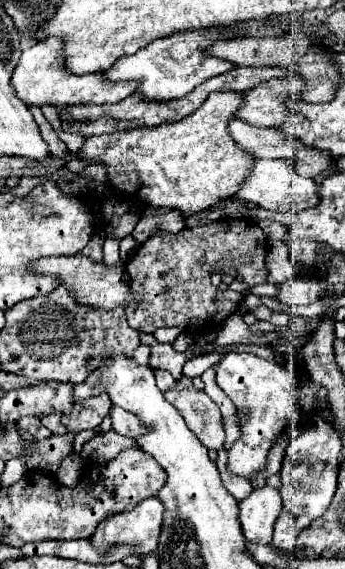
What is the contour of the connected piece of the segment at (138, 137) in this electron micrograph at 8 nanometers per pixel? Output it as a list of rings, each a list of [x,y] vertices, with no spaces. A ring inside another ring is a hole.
[[[213,92],[191,116],[155,128],[135,128],[91,136],[85,140],[83,158],[107,164],[111,184],[127,194],[139,192],[149,206],[179,208],[185,216],[203,212],[213,204],[233,198],[241,180],[253,168],[253,156],[229,138],[227,124],[241,108],[241,92]]]

